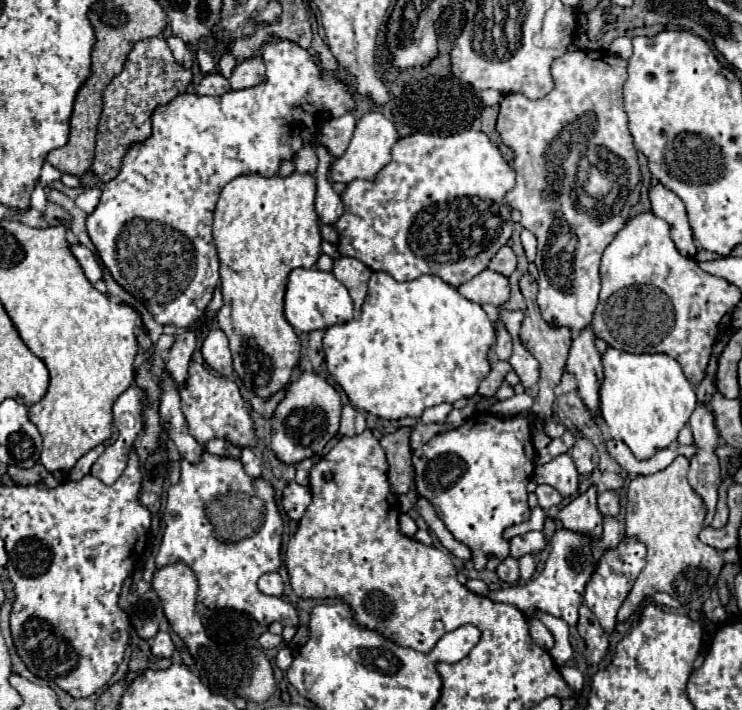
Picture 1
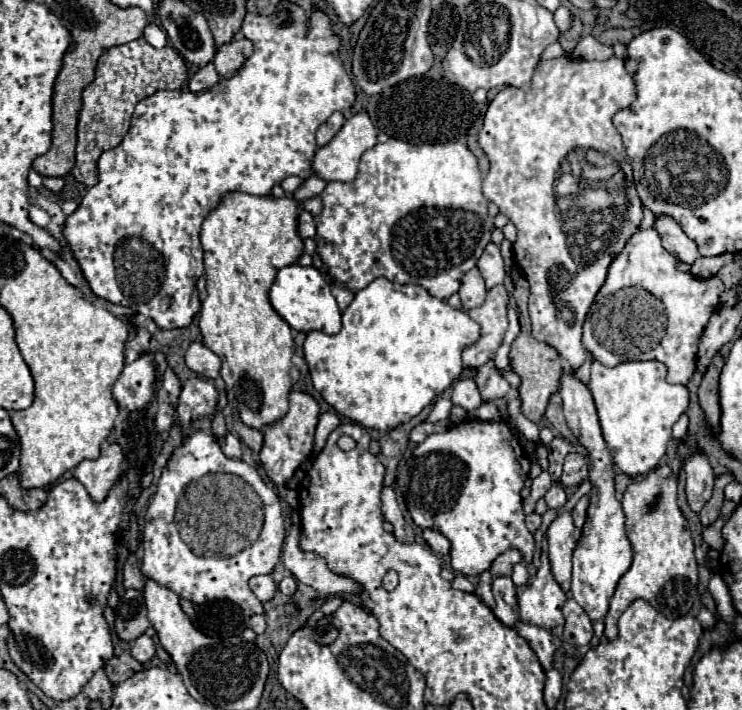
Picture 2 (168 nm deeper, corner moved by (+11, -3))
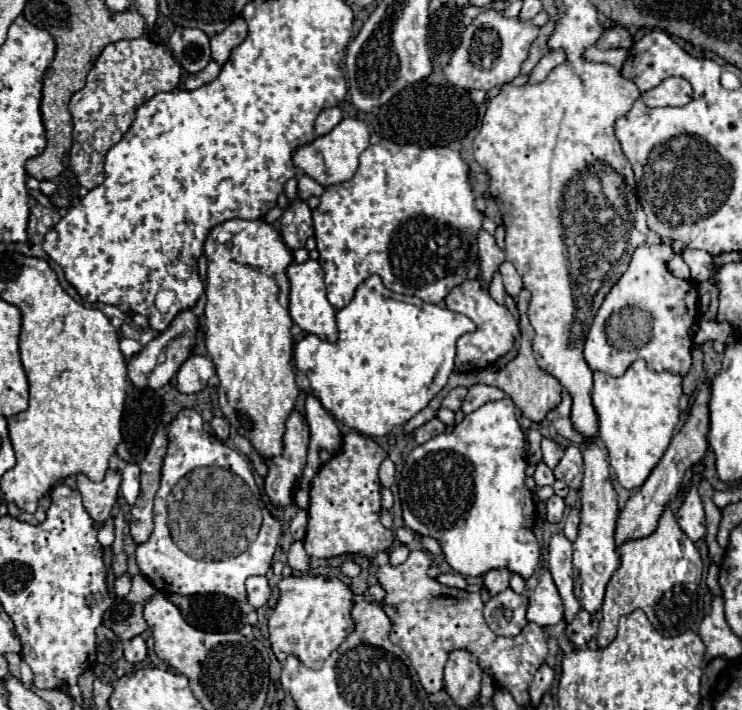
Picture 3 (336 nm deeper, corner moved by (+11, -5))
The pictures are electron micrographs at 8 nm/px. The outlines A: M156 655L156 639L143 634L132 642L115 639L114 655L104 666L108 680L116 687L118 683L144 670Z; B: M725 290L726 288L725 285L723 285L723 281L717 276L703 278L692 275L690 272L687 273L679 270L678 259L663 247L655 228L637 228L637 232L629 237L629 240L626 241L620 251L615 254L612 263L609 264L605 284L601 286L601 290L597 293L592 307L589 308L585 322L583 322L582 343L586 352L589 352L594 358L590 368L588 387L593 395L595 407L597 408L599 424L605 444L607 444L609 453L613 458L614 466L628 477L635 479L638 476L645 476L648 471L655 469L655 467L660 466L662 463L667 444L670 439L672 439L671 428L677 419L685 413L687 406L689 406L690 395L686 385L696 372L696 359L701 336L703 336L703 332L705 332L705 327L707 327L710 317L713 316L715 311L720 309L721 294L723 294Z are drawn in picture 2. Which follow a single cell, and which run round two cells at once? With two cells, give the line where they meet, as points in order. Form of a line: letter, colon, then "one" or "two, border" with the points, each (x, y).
A: two, border (130, 642), (130, 654), (137, 661), (145, 665)
B: two, border (594, 360), (608, 366), (625, 360), (658, 360), (666, 369), (669, 382), (685, 385)

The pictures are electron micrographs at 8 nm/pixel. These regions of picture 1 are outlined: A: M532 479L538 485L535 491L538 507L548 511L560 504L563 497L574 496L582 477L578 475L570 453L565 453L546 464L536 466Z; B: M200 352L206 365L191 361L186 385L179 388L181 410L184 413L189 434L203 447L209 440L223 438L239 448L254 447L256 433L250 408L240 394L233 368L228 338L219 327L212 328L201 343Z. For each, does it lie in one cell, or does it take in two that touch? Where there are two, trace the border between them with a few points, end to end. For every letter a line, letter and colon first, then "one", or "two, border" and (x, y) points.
A: two, border (538, 485), (541, 483), (551, 485), (563, 496)
B: two, border (206, 366), (227, 378), (233, 378)

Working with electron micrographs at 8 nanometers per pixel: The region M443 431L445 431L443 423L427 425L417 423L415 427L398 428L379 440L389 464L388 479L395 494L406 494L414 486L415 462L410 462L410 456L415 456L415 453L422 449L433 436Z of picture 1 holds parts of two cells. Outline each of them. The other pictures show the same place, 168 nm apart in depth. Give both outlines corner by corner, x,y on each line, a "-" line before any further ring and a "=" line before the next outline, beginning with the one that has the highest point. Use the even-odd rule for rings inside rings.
417,423
411,432
410,442
412,451
414,451
414,453
418,452
433,436
437,436
437,434
443,431
445,431
443,423
427,425
=
404,426
396,429
392,434
384,435
379,440
389,464
390,486
397,495
406,494
414,486
415,462
410,462
410,456
415,456
410,442
412,431
413,427

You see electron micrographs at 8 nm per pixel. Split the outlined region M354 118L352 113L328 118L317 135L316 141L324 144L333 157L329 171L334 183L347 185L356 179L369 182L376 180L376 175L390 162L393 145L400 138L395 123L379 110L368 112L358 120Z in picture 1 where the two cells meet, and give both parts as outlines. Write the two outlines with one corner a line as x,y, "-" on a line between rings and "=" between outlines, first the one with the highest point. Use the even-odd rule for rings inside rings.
381,111
364,114
356,122
348,149
344,151
342,156
333,157
333,164
330,165
329,169
332,180
334,183
338,182
344,185
356,179
373,182
380,170
390,162
391,150
399,138
395,123
385,117
=
352,113
338,118
328,118
319,129
316,141
324,144
332,157
342,156
348,149
357,120

